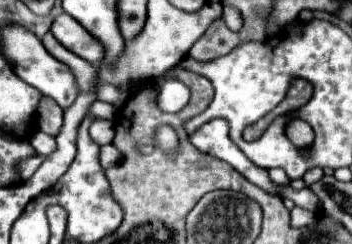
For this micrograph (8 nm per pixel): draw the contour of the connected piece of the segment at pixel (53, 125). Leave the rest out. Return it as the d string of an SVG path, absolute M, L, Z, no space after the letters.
M43 96L41 106L39 106L39 130L49 134L49 136L57 136L61 126L63 126L63 110L47 96Z

